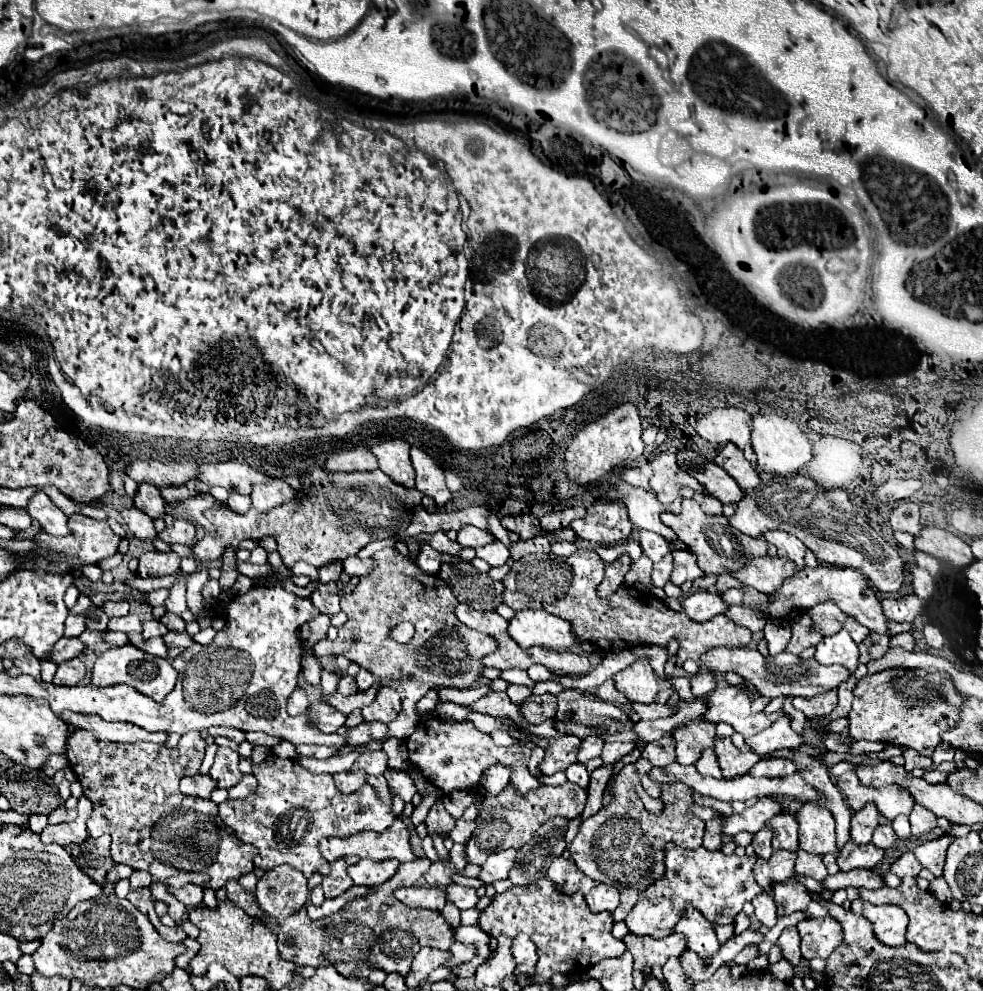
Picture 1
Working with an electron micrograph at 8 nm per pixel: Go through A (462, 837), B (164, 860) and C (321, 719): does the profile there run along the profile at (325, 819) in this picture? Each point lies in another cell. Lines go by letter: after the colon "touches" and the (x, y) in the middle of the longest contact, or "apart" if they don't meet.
A: apart
B: touches (237, 837)
C: apart

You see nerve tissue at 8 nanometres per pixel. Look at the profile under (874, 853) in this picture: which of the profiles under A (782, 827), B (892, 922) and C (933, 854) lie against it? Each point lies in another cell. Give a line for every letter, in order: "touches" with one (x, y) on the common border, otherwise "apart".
A: apart
B: apart
C: apart

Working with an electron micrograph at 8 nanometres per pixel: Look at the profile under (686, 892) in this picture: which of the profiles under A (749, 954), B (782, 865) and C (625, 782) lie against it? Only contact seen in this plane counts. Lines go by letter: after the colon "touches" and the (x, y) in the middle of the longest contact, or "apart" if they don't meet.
A: apart
B: touches (755, 878)
C: touches (665, 855)

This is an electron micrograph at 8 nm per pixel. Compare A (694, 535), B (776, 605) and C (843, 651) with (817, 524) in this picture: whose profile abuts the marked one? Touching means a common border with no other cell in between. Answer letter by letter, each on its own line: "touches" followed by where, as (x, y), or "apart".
A: touches (741, 531)
B: touches (852, 568)
C: apart

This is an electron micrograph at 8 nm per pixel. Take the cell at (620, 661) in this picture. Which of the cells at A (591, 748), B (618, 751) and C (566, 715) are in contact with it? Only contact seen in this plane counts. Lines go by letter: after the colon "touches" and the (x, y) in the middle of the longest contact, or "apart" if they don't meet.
A: apart
B: apart
C: touches (574, 689)

